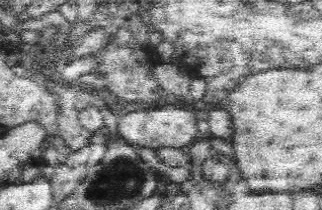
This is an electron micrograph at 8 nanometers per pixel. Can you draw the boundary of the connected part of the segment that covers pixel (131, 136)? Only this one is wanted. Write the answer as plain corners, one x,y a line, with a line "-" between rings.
168,103
155,109
135,110
122,115
118,119
118,132
128,144
138,144
150,147
154,151
159,147
171,147
188,149
197,140
197,121
200,115
196,115
190,109
180,108
177,104

